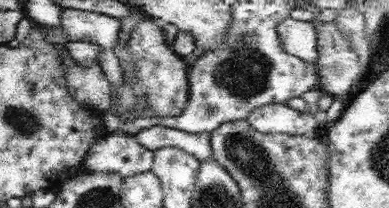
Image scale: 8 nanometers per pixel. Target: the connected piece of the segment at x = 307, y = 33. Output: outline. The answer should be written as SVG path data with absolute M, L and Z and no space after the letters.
M289 18L279 25L279 36L283 50L316 67L321 37L315 22Z

